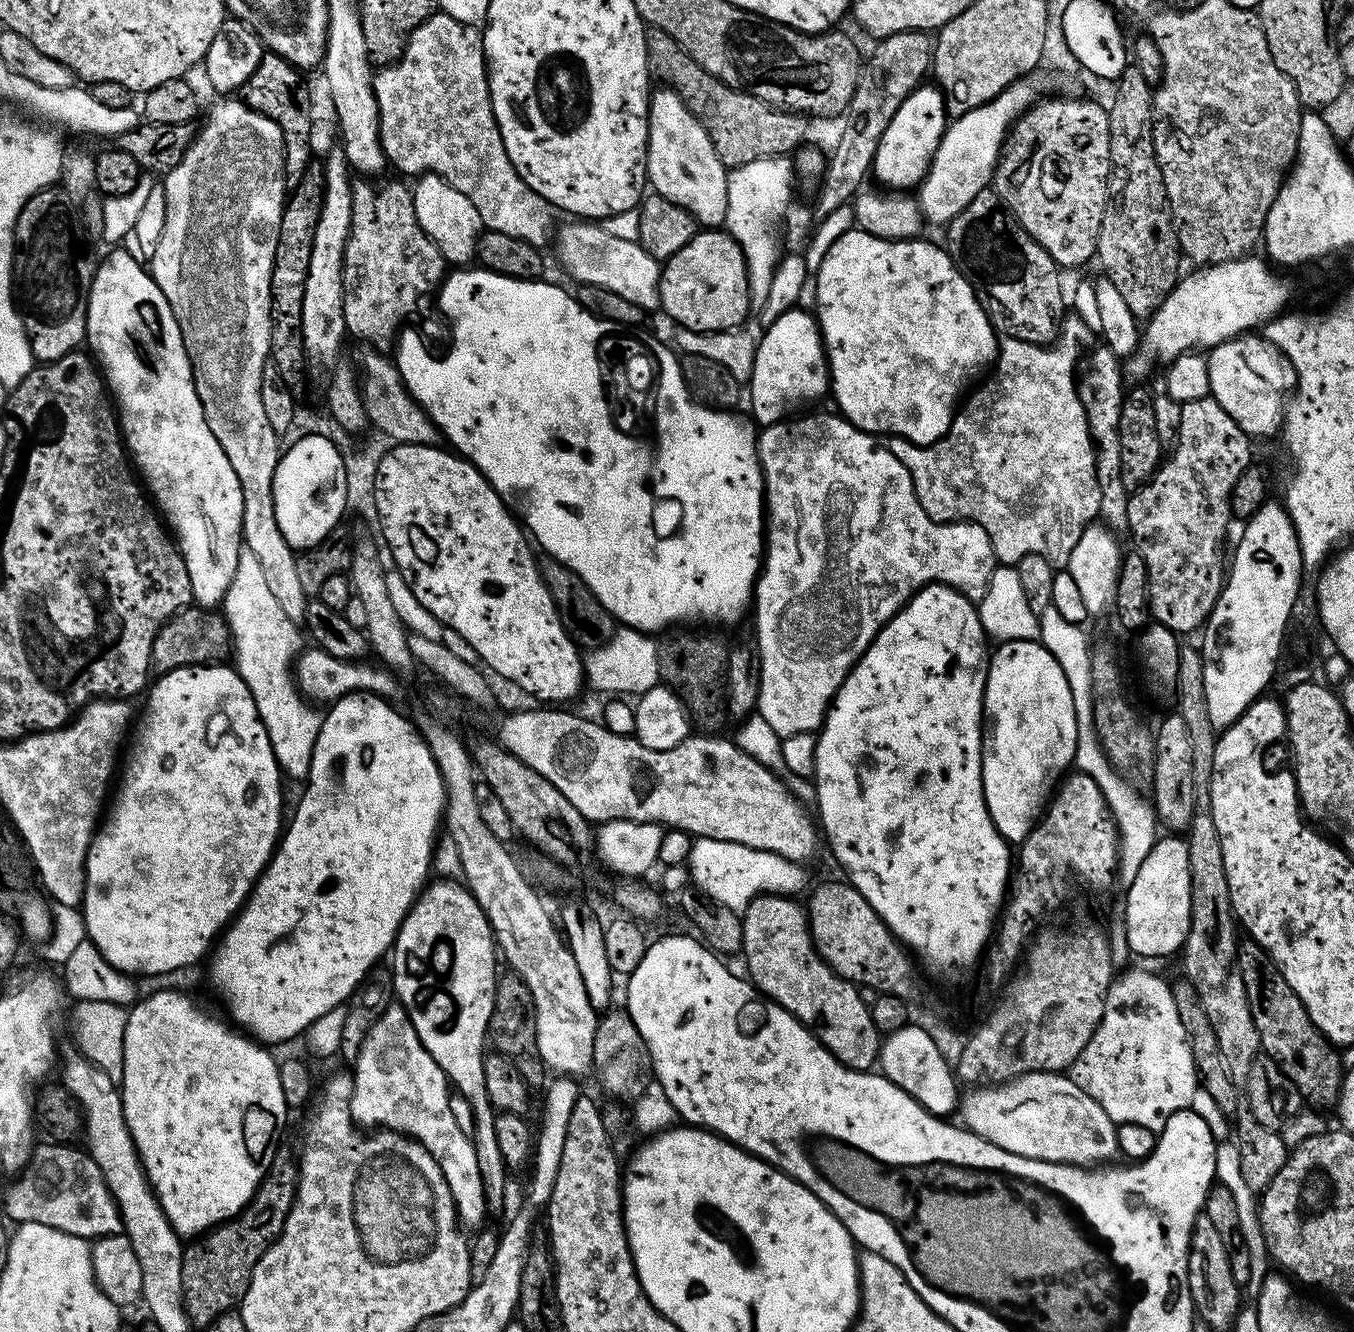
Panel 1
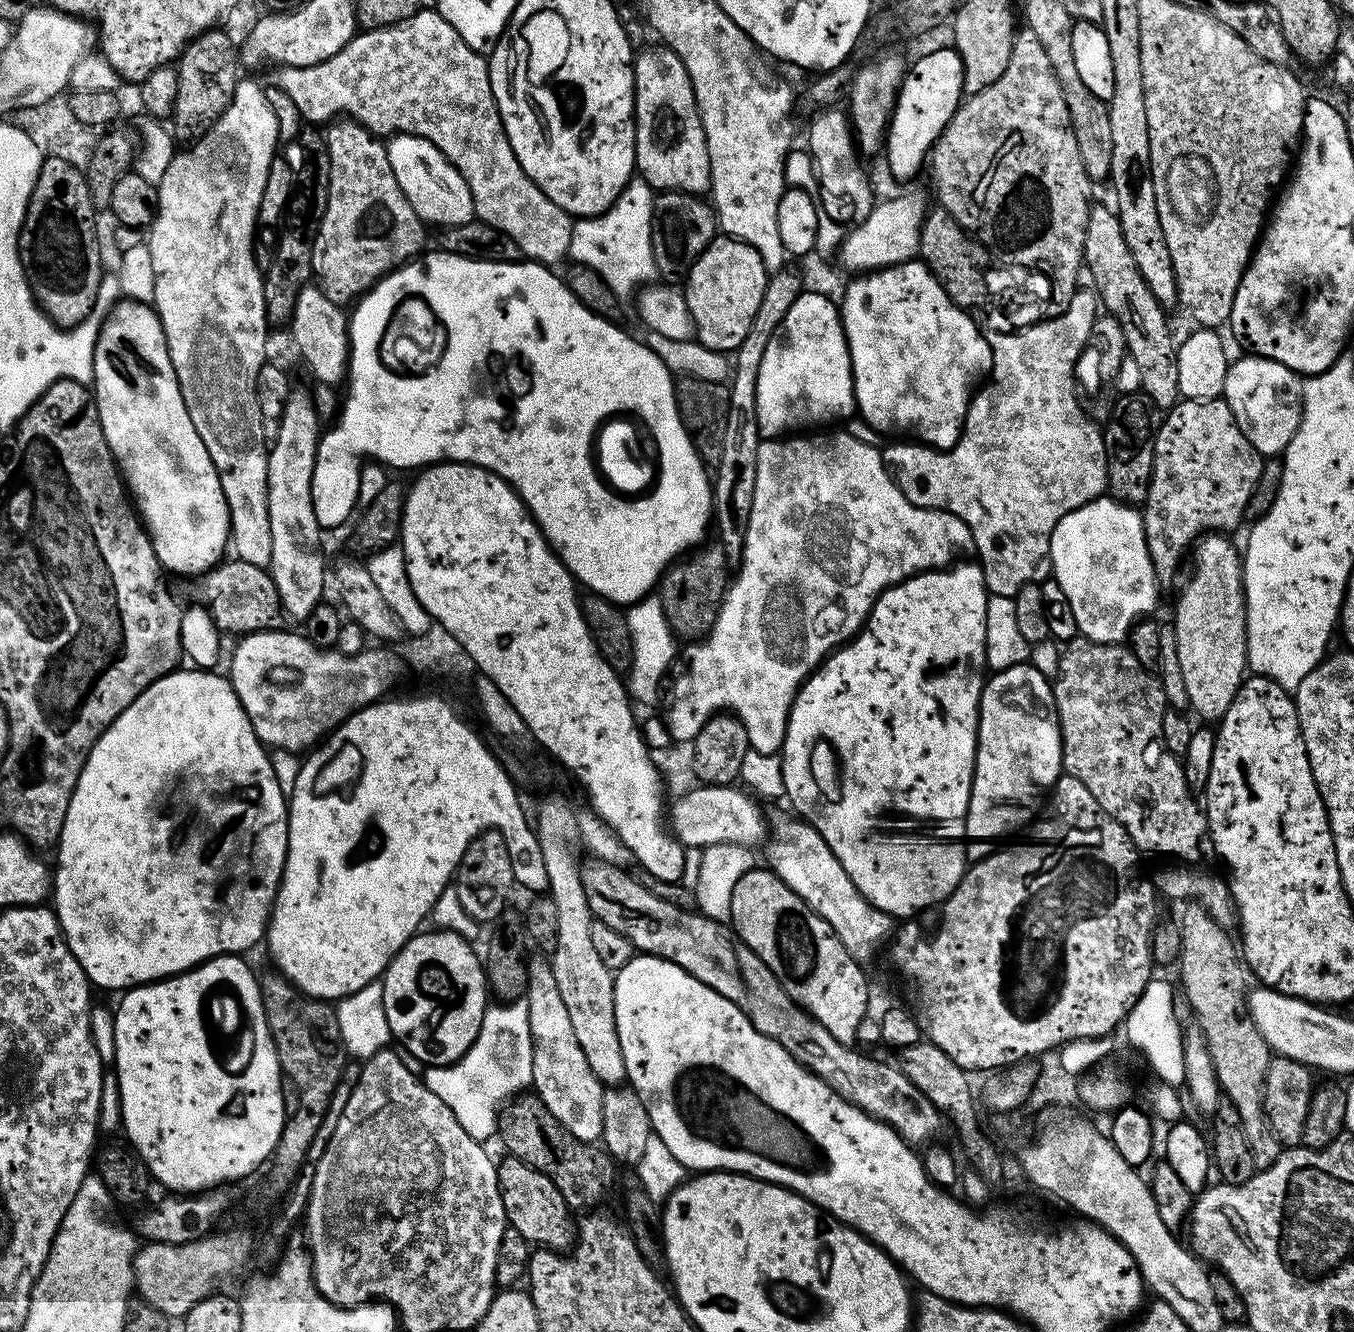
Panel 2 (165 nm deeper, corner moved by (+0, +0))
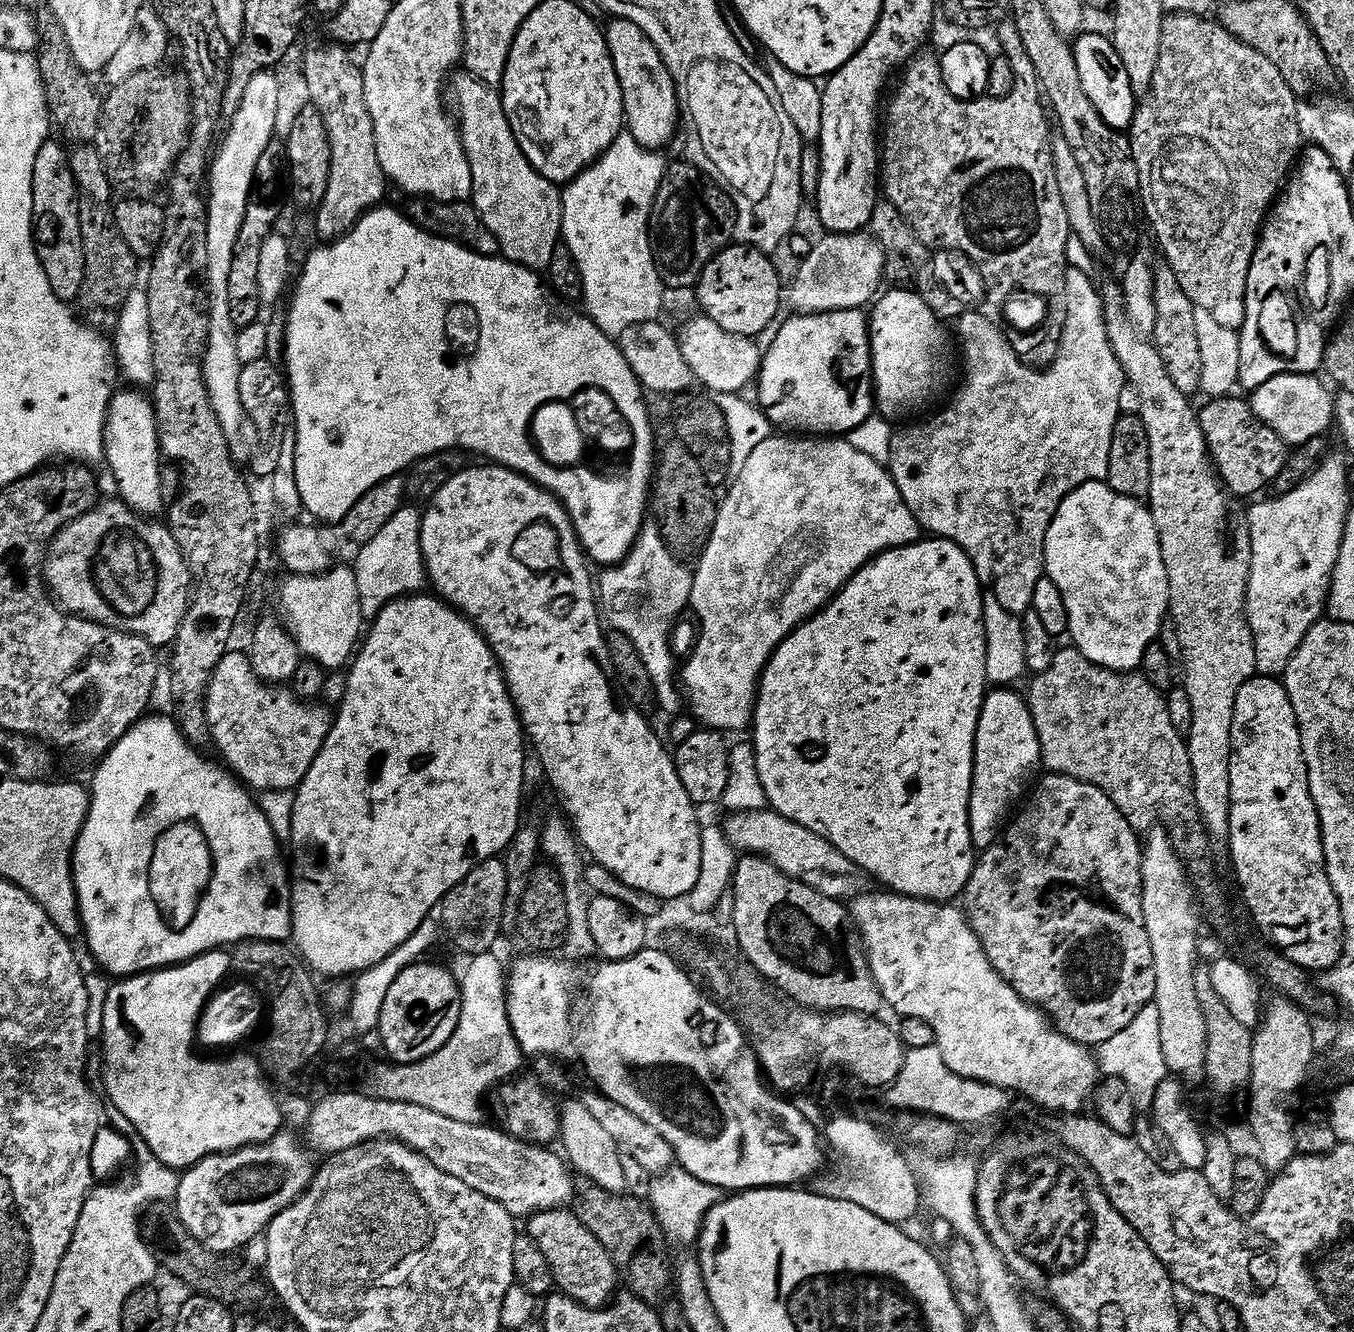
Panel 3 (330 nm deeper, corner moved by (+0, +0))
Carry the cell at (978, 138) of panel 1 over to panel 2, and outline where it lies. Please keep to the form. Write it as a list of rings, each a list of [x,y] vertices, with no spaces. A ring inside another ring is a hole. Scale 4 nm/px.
[[[896,196],[893,200],[882,199],[875,205],[875,208],[868,217],[861,219],[856,225],[857,228],[850,231],[843,237],[838,245],[840,252],[841,269],[849,268],[852,274],[867,274],[873,270],[890,268],[893,264],[902,264],[905,260],[913,259],[920,251],[920,228],[924,224],[926,207],[920,196]]]

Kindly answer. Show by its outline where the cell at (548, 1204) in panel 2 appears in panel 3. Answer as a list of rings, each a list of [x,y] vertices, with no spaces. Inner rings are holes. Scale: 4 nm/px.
[[[569,1207],[551,1208],[549,1210],[539,1210],[527,1217],[526,1233],[536,1243],[540,1252],[551,1270],[553,1285],[565,1296],[570,1296],[585,1305],[587,1308],[600,1308],[609,1303],[613,1297],[612,1292],[616,1280],[618,1284],[618,1273],[616,1265],[606,1253],[606,1248],[602,1246],[602,1242],[594,1237],[583,1222],[576,1216],[575,1211]]]

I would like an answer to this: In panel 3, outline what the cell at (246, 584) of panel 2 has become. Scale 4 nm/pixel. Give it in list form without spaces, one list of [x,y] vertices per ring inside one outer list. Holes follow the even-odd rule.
[[[113,496],[82,513],[52,538],[42,568],[47,587],[57,603],[69,613],[104,624],[121,632],[132,632],[152,643],[153,647],[169,645],[176,638],[178,626],[192,597],[194,577],[188,561],[171,529],[163,521],[141,516]]]

